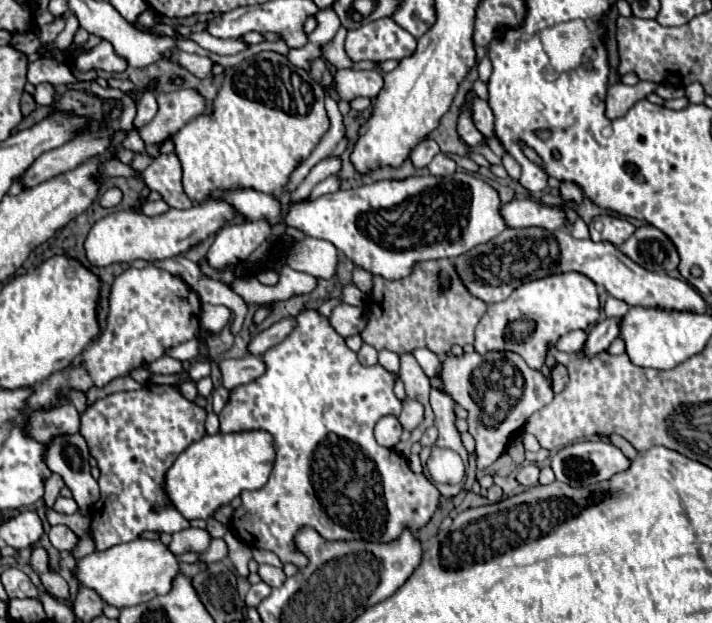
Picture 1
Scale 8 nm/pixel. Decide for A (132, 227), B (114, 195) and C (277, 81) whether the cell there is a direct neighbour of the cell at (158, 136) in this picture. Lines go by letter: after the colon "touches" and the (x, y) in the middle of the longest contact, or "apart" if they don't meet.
A: apart
B: apart
C: touches (190, 120)

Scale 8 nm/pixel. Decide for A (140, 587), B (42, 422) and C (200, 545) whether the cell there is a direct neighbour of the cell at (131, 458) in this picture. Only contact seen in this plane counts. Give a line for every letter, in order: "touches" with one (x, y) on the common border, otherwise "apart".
A: touches (116, 544)
B: touches (80, 422)
C: touches (180, 530)

